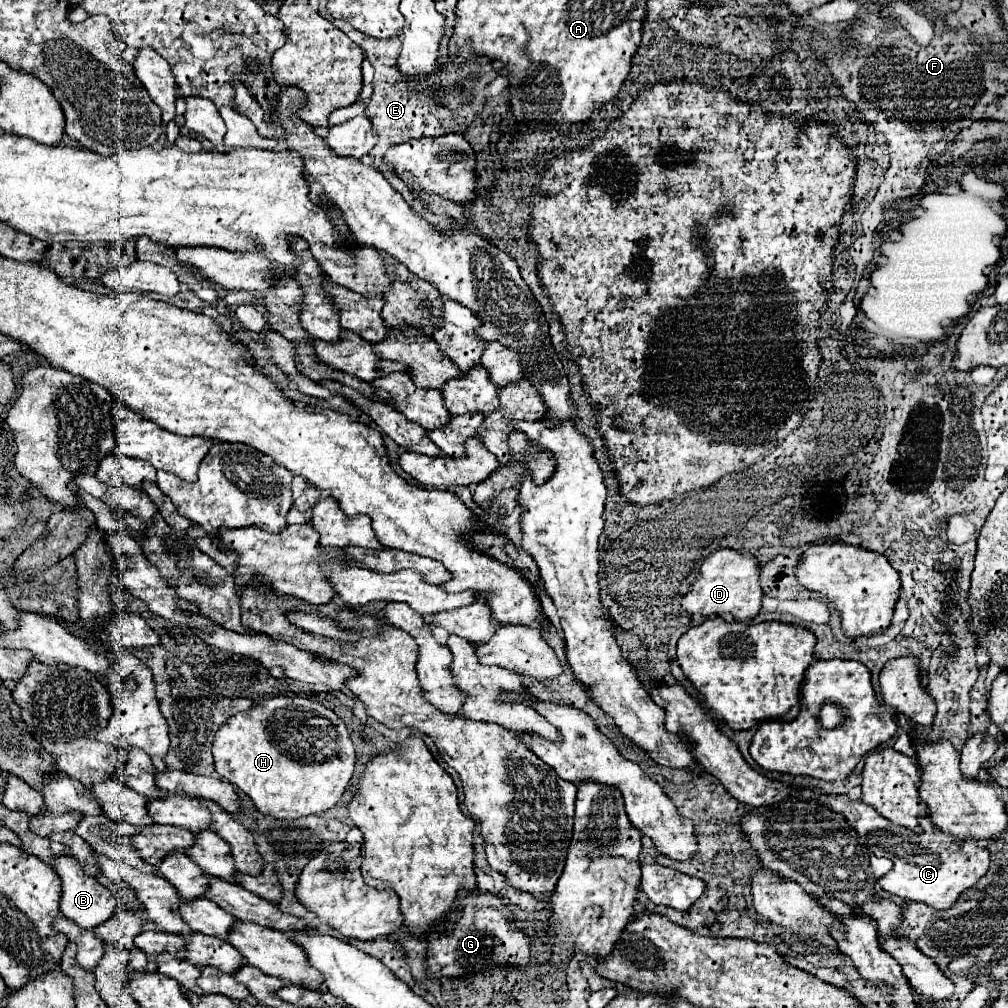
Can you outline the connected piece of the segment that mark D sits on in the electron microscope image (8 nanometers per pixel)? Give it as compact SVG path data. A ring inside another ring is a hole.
M720 548L712 552L700 566L698 578L682 598L680 606L688 614L702 616L724 616L734 620L752 620L760 612L762 590L758 584L758 564L752 554L738 552L732 548Z

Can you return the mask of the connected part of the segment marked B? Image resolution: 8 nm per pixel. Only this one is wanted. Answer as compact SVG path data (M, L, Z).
M68 854L64 856L56 856L50 860L50 866L56 870L56 874L62 878L62 900L60 900L60 912L70 918L72 922L76 922L78 926L84 928L96 928L98 924L102 924L104 920L108 920L122 904L118 898L114 898L110 894L110 890L100 884L96 878L92 878L90 874L86 874L82 870L82 866Z

